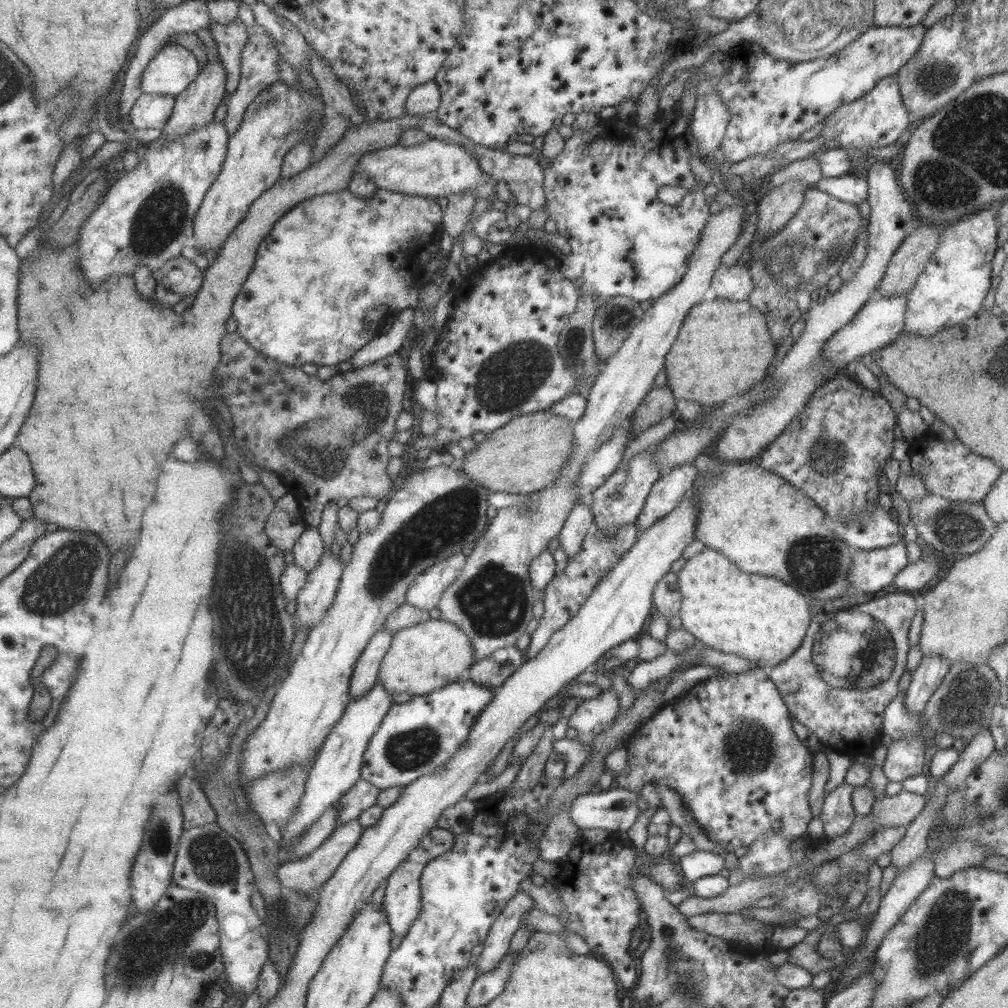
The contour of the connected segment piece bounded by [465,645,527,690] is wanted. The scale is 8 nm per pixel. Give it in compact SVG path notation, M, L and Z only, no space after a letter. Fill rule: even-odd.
M515 645L500 648L491 655L473 662L466 671L466 677L477 685L497 689L507 676L511 676L520 664L526 661L523 651L518 650Z

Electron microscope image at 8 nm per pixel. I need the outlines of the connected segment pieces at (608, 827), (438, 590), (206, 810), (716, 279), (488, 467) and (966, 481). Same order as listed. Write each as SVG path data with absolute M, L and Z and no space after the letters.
M615 787L573 797L569 816L577 828L602 828L612 835L629 830L639 814L637 792Z
M462 552L435 562L429 569L413 579L405 594L405 603L426 611L436 607L441 593L460 576L466 557Z
M191 775L181 776L177 782L179 805L183 815L183 831L195 826L216 822L216 814L205 793Z
M744 264L719 265L711 276L709 286L718 298L746 301L752 292L751 275Z
M545 409L533 413L511 418L507 424L486 434L481 442L475 442L475 448L465 452L459 471L471 479L471 482L481 485L489 493L507 492L508 494L533 494L549 486L557 476L559 470L567 464L571 450L573 450L573 422L553 411Z
M925 438L917 440L909 460L912 472L923 481L926 492L949 501L983 501L985 494L994 486L997 476L1002 473L995 461L969 451L957 438L951 441L941 441L938 438L927 448Z

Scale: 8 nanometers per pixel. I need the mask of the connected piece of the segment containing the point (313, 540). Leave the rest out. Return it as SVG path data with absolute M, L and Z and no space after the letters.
M307 527L292 546L293 564L299 566L305 573L309 573L323 552L323 539L319 532L316 528Z

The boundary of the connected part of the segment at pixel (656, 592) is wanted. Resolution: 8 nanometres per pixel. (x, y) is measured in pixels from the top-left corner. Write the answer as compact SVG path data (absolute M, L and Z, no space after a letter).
M667 572L653 586L651 594L653 614L663 616L667 621L676 614L681 606L681 593L677 590L677 576Z

